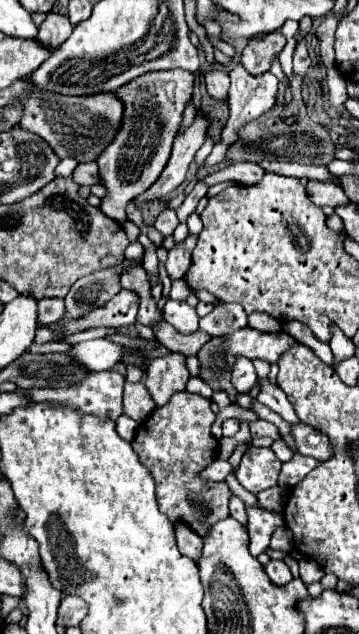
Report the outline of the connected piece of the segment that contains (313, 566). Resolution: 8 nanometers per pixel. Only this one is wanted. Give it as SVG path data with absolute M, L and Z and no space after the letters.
M302 558L300 562L300 578L308 584L308 582L318 582L322 576L324 576L324 572L322 572L322 568L312 560L312 558Z

